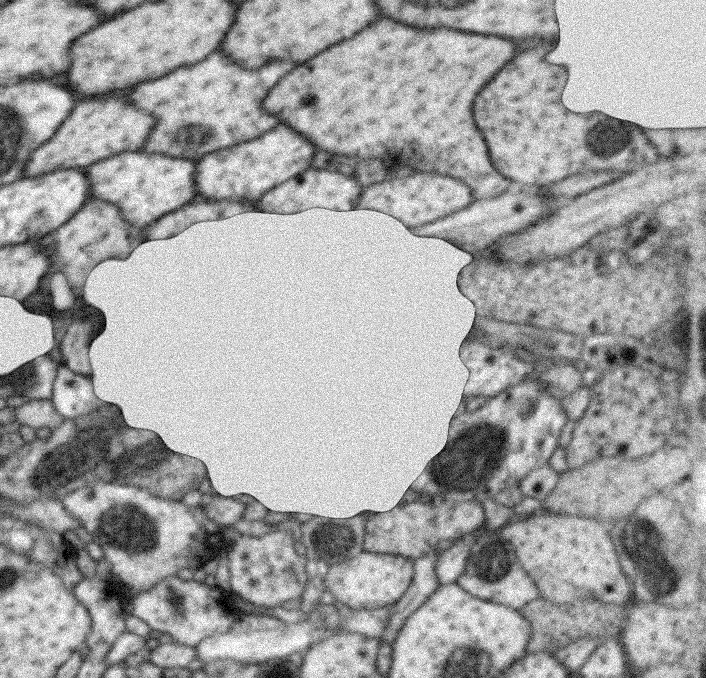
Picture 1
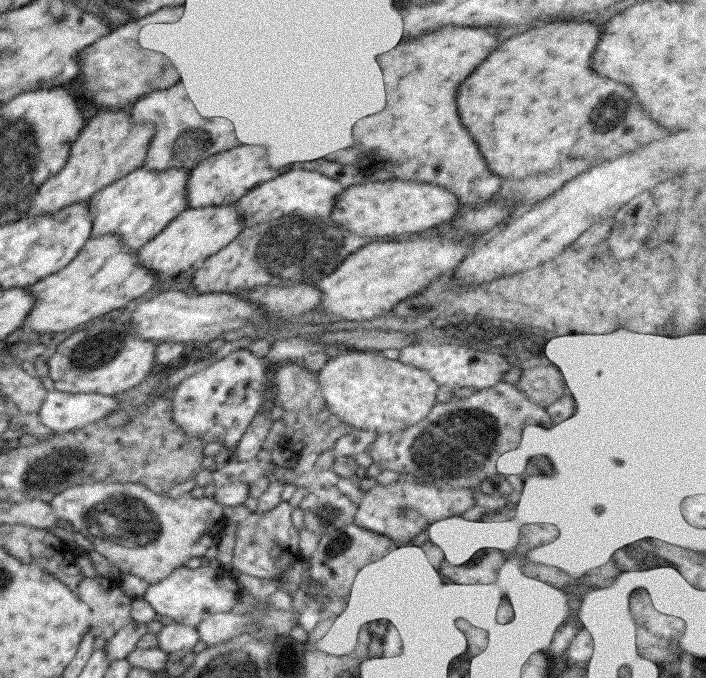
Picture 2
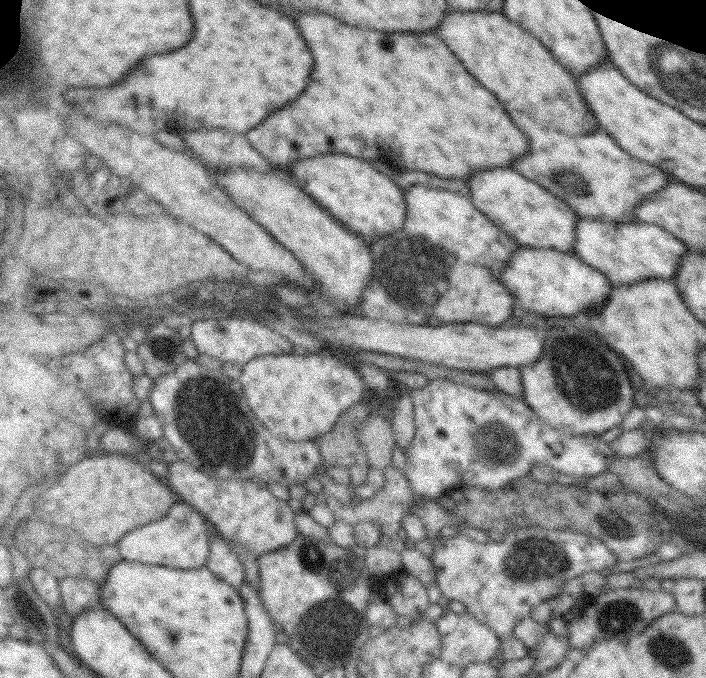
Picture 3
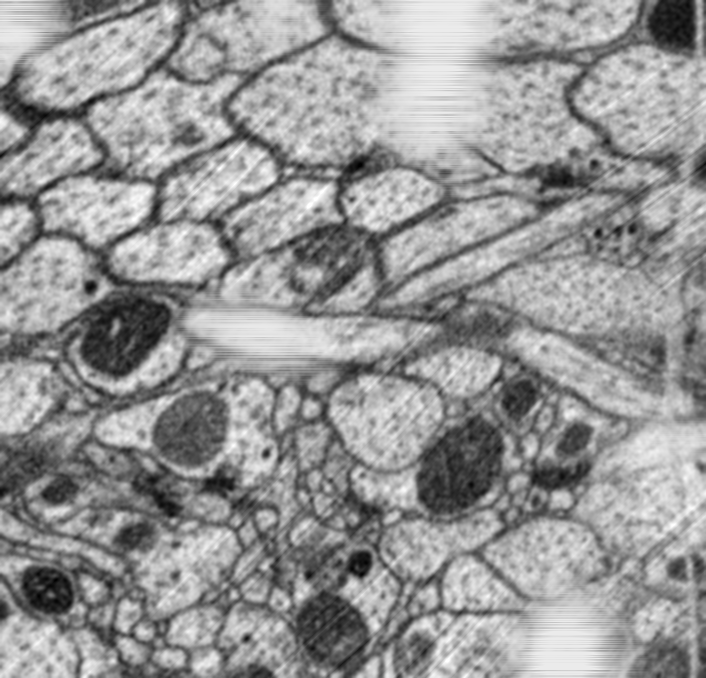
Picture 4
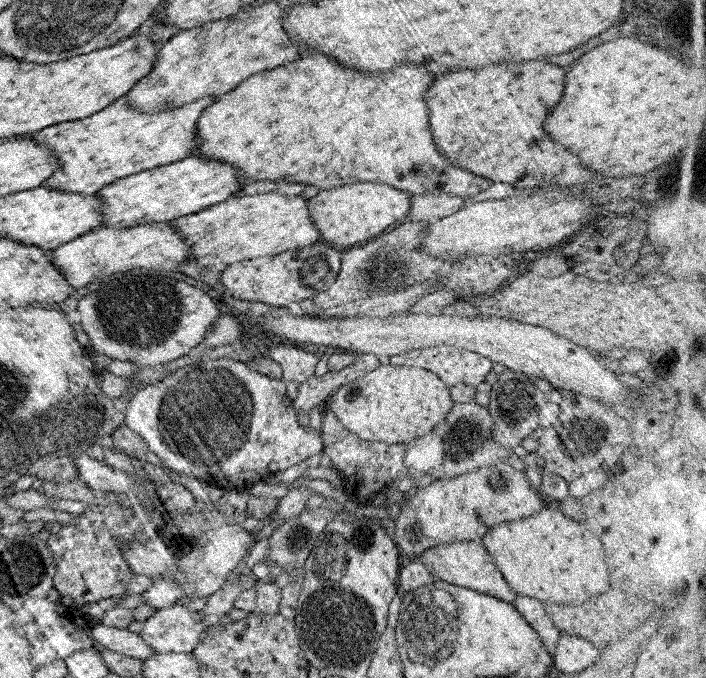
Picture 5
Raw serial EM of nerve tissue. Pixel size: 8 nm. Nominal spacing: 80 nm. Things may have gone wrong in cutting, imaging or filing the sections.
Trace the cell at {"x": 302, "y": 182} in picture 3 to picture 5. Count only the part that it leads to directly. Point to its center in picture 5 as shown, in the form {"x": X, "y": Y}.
{"x": 345, "y": 216}

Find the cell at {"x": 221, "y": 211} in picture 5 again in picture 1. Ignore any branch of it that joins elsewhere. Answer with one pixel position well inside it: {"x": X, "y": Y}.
{"x": 316, "y": 197}

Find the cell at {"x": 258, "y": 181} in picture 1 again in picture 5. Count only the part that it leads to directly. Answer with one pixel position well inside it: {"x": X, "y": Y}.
{"x": 161, "y": 194}

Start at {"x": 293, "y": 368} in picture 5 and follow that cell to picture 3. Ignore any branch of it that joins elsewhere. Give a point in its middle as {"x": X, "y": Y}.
{"x": 402, "y": 427}

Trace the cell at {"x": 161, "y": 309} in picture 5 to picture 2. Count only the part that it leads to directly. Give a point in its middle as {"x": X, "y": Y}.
{"x": 80, "y": 365}

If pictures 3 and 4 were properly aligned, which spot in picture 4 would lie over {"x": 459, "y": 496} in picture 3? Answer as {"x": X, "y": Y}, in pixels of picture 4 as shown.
{"x": 220, "y": 485}

